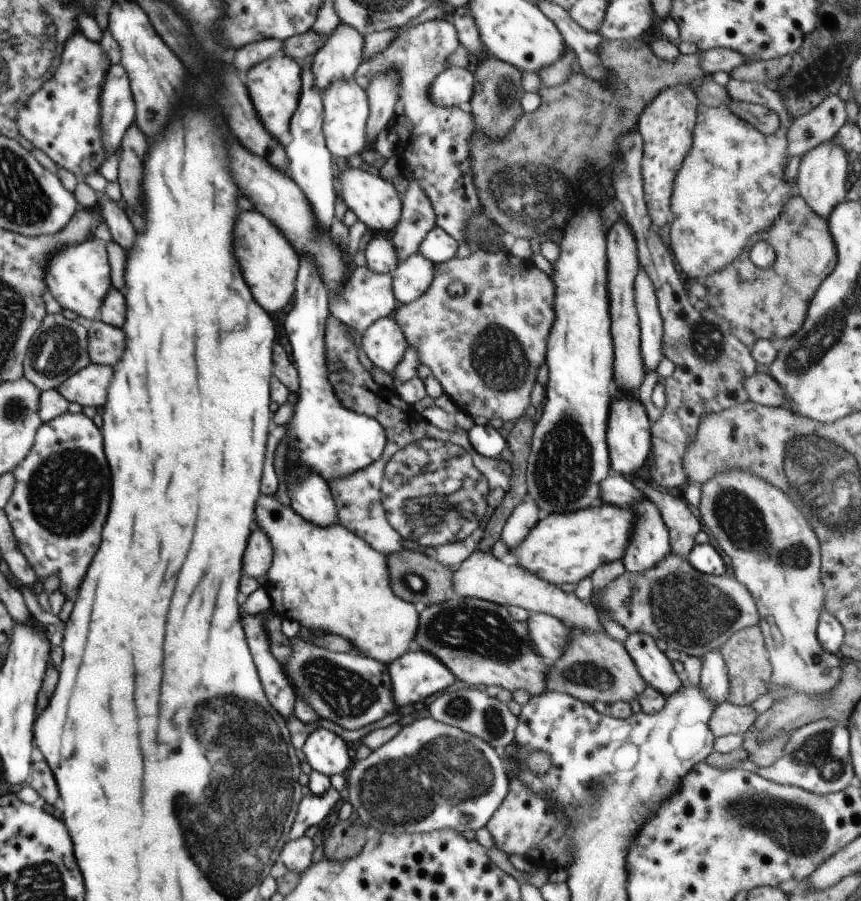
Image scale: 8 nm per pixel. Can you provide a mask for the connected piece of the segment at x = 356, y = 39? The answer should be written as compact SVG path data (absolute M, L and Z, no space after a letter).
M341 22L314 54L312 74L317 88L324 91L338 80L352 79L363 60L364 35Z

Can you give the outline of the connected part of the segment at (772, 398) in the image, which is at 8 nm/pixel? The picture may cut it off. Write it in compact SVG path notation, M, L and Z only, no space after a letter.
M757 370L744 380L744 390L748 392L749 400L767 407L786 407L785 386L769 374L762 374Z

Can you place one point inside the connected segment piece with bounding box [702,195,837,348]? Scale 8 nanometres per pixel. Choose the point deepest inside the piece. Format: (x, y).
(771, 303)

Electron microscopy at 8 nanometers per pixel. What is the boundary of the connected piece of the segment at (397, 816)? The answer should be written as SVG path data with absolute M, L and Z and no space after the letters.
M418 718L403 726L384 746L371 751L368 758L354 761L350 768L345 797L358 813L358 820L378 832L394 834L430 833L436 830L479 830L508 794L509 778L502 757L484 740L459 728L434 720Z

